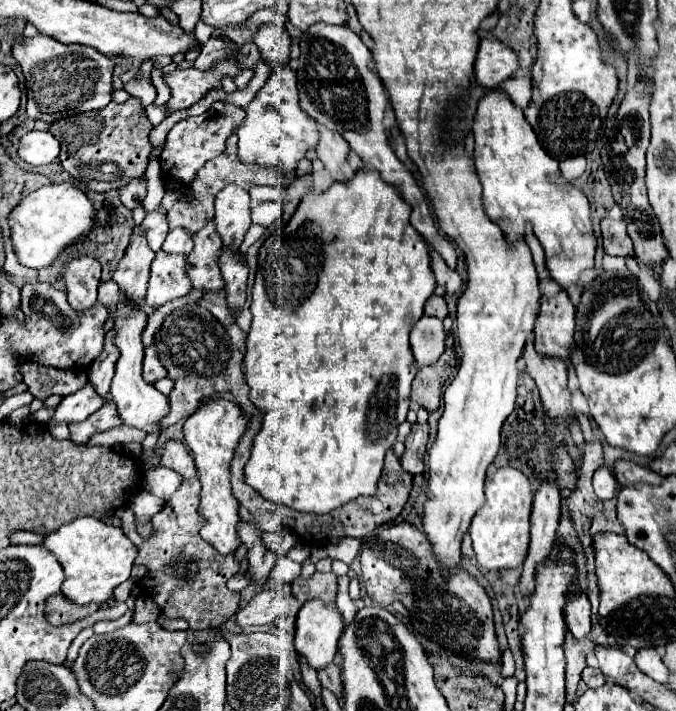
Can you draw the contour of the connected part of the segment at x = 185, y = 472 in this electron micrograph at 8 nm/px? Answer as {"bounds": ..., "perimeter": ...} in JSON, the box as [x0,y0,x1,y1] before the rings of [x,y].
{"bounds":[162,440,196,478],"perimeter":[[[168,440],[164,444],[162,458],[166,458],[164,464],[172,466],[178,474],[182,474],[182,478],[192,478],[196,474],[194,460],[190,458],[188,450],[184,448],[184,444],[180,444],[180,440]]]}

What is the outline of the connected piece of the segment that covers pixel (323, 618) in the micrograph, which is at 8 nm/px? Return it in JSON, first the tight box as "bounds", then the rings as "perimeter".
{"bounds":[294,600,342,670],"perimeter":[[[310,600],[302,606],[296,618],[296,636],[294,646],[300,662],[312,670],[326,668],[338,648],[342,634],[342,616],[338,608],[326,606],[320,600]]]}

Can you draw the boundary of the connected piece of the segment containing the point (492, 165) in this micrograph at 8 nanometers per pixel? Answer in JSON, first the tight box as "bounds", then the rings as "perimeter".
{"bounds":[472,90,596,288],"perimeter":[[[492,90],[478,100],[472,134],[484,212],[502,224],[510,240],[518,240],[524,234],[526,222],[530,222],[546,252],[552,278],[562,288],[578,284],[580,274],[594,266],[596,252],[588,198],[562,178],[558,162],[542,150],[522,108],[518,108],[506,92]]]}

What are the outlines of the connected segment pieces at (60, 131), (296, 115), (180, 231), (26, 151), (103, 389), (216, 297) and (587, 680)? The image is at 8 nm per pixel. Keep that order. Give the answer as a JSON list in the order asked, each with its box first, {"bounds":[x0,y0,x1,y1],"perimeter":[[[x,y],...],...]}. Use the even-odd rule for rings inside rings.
[{"bounds":[50,98,154,192],"perimeter":[[[128,98],[122,104],[112,100],[106,108],[74,114],[50,124],[50,132],[62,144],[60,152],[62,168],[78,182],[84,182],[86,188],[94,192],[118,190],[124,184],[128,184],[130,178],[144,176],[148,156],[152,150],[150,144],[152,128],[154,126],[146,118],[138,98]],[[134,110],[138,110],[138,114]]]},{"bounds":[234,66,318,170],"perimeter":[[[274,66],[270,78],[258,90],[256,98],[244,108],[246,118],[234,130],[238,136],[238,156],[242,162],[258,164],[260,168],[294,170],[296,164],[318,144],[318,124],[308,118],[298,106],[296,74],[290,66]]]},{"bounds":[162,228,192,256],"perimeter":[[[176,228],[172,232],[168,232],[164,244],[162,244],[162,250],[166,254],[182,254],[182,256],[188,256],[192,252],[192,238],[190,234],[184,230],[184,228]]]},{"bounds":[18,132,60,166],"perimeter":[[[28,132],[20,138],[18,156],[30,166],[44,166],[58,158],[60,144],[50,132]]]},{"bounds":[88,332,118,400],"perimeter":[[[110,332],[106,334],[106,344],[104,344],[104,352],[102,356],[92,364],[90,372],[88,372],[88,382],[92,384],[92,388],[98,392],[98,396],[102,396],[104,400],[108,398],[110,392],[110,380],[114,376],[114,366],[118,360],[118,348],[112,344],[112,336]]]},{"bounds":[198,292,236,326],"perimeter":[[[206,292],[204,298],[198,302],[200,306],[204,306],[206,310],[210,310],[214,314],[214,318],[218,322],[222,322],[224,326],[232,326],[236,322],[234,312],[230,312],[228,304],[226,304],[226,294],[222,292]]]},{"bounds":[582,666,606,688],"perimeter":[[[586,666],[586,668],[584,668],[584,672],[582,672],[582,680],[584,680],[584,684],[586,684],[586,686],[590,686],[590,688],[602,686],[602,684],[606,682],[606,678],[602,676],[602,672],[600,672],[596,666],[594,666],[594,668]]]}]

